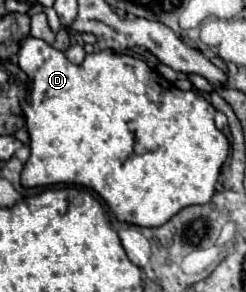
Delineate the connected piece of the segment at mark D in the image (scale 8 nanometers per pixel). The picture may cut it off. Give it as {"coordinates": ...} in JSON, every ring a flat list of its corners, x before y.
{"coordinates":[[27,36,19,42,21,70,29,76,29,100,25,102,31,158,21,172,25,188,51,184,79,184,95,190,119,222,135,226,163,226,187,206,207,204,213,198,229,140,215,128,215,108,199,90,179,90,145,62,101,50,87,54,81,64,71,64,61,50]]}

